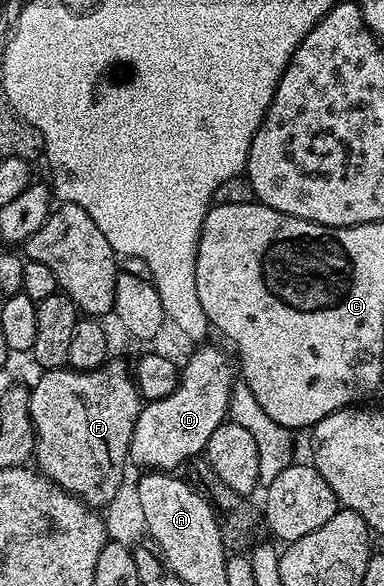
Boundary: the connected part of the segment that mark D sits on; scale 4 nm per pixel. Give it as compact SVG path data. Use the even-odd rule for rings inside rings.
M200 346L195 349L192 356L182 364L180 368L180 383L176 385L175 390L170 393L169 396L160 396L156 400L149 400L143 405L138 414L138 422L134 426L134 434L132 435L132 441L128 447L128 455L131 463L141 464L141 469L144 470L176 470L179 464L184 464L188 459L191 461L193 458L199 457L201 453L207 449L208 443L210 442L210 434L214 434L214 430L218 430L220 424L225 423L226 417L228 416L228 403L230 402L230 394L232 393L232 383L234 377L234 368L228 365L228 360L224 357L224 352L220 348L204 348L208 346Z

